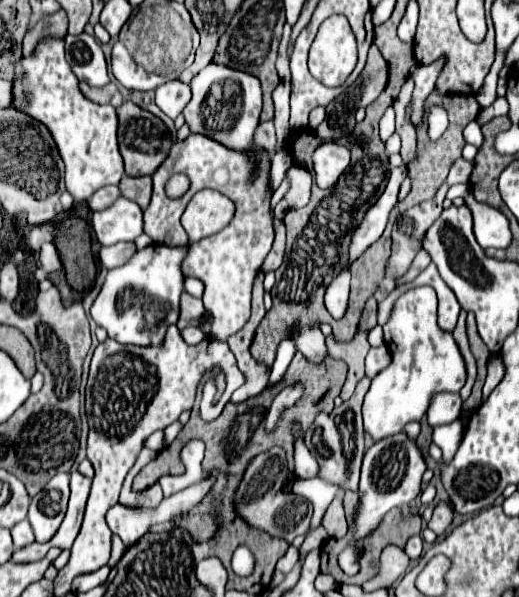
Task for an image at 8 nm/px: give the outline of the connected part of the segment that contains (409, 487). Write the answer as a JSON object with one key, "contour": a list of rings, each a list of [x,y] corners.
{"contour":[[[405,431],[375,441],[365,451],[363,457],[361,483],[359,483],[359,513],[355,517],[357,539],[371,533],[371,529],[375,529],[383,519],[383,515],[389,513],[391,509],[409,505],[421,493],[421,479],[425,471],[427,463],[419,445],[413,439],[409,439]]]}

